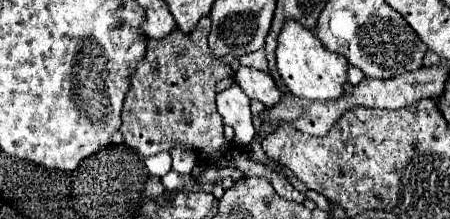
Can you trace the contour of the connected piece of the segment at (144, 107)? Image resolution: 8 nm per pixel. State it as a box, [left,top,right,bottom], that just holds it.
[118,17,306,203]

